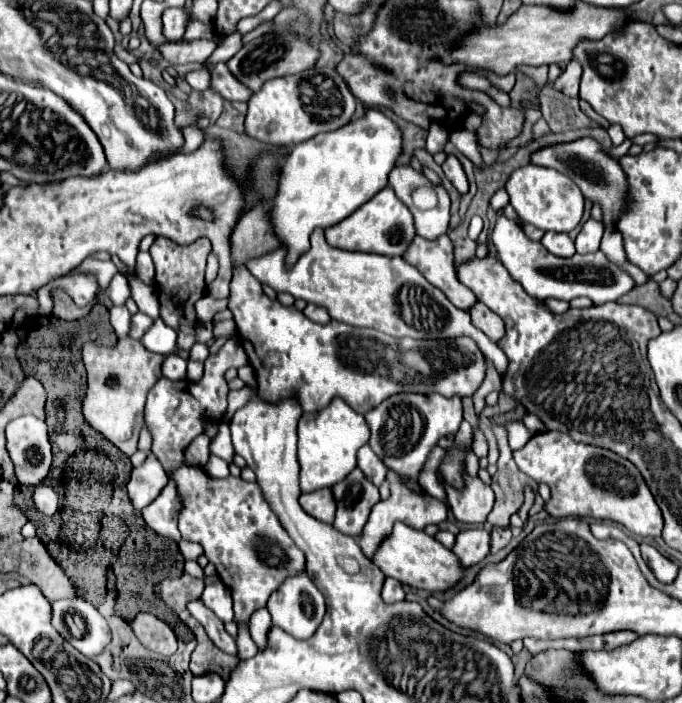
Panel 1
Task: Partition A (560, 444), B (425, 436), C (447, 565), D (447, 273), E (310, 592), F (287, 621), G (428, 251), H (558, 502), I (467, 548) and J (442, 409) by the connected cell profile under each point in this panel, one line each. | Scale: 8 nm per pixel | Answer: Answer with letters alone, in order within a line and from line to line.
A H
B J
C
D G
E F
I

